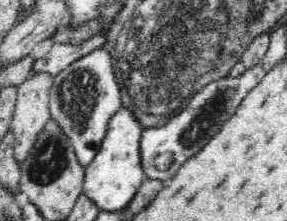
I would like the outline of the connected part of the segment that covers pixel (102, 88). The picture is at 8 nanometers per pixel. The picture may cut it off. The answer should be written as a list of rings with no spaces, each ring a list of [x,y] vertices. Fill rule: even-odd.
[[[99,47],[69,63],[54,76],[50,92],[50,118],[55,119],[75,149],[77,161],[85,168],[103,140],[112,114],[122,105],[111,53]]]

